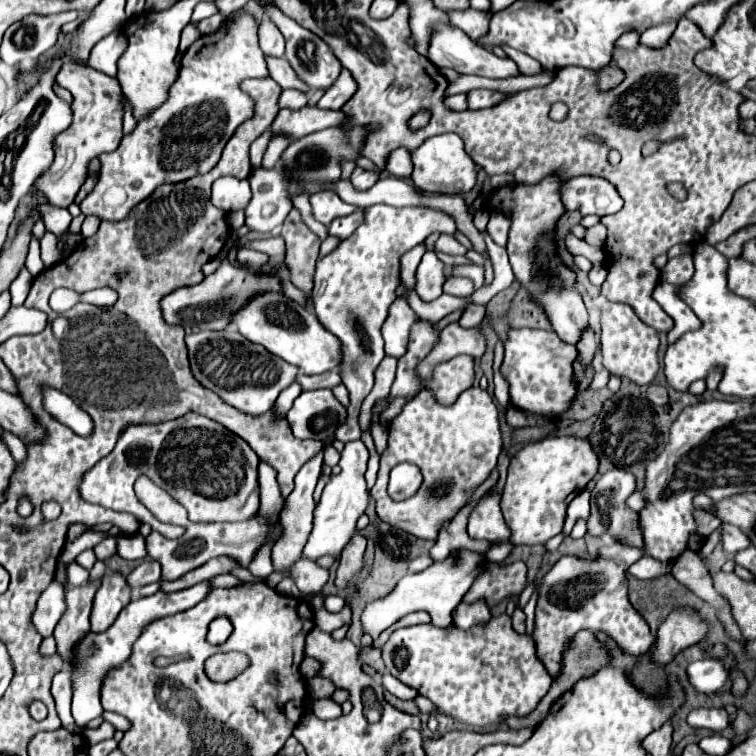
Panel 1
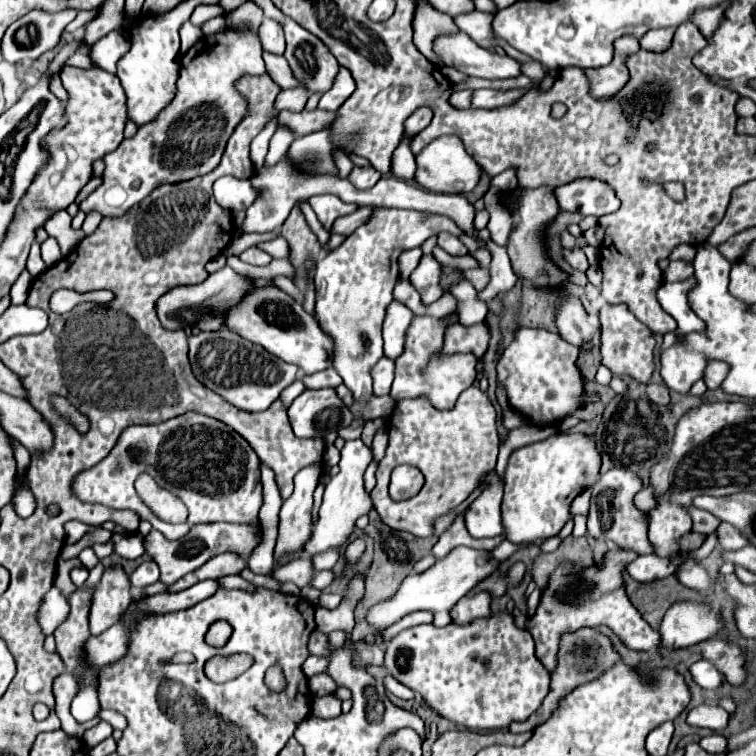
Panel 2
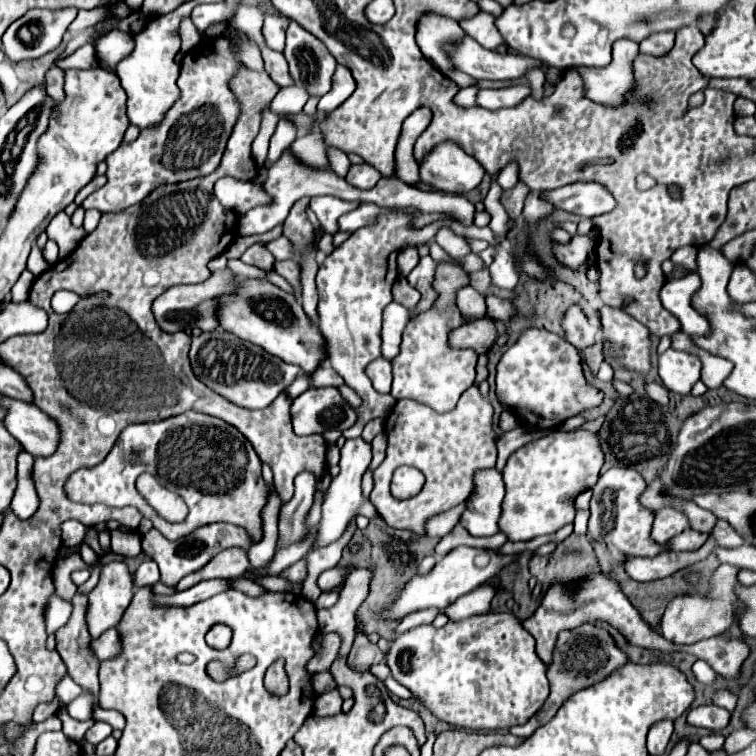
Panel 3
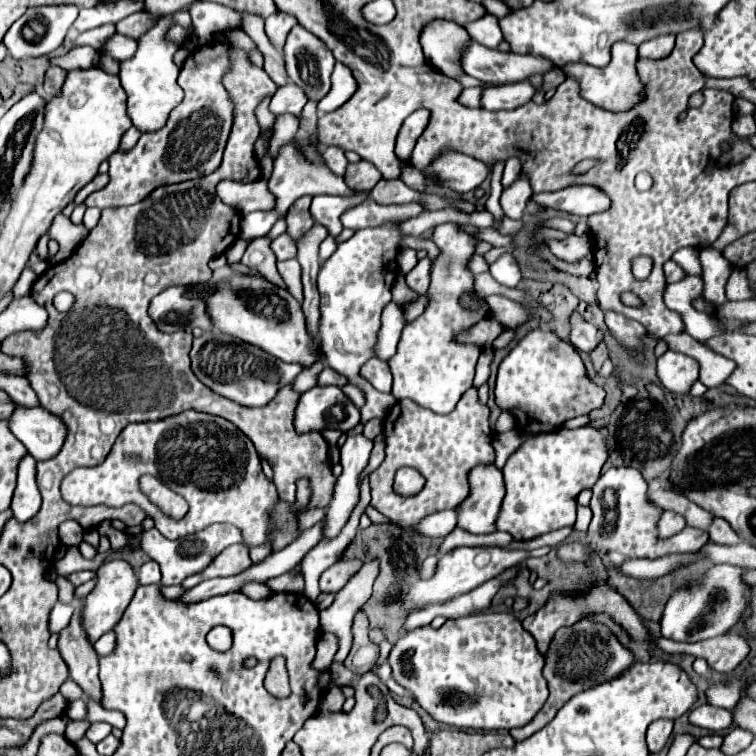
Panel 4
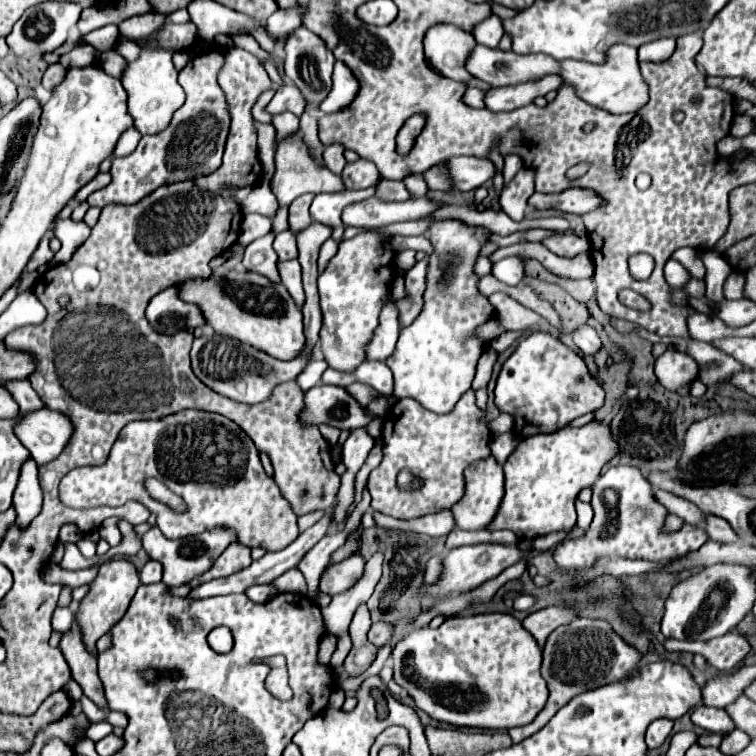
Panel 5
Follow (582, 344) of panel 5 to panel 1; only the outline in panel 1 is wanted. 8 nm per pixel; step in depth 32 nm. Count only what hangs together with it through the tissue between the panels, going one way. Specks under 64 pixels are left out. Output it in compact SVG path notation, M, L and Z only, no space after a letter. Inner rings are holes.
M550 176L550 180L544 180L536 186L506 186L494 192L492 204L512 218L506 248L516 280L526 290L530 290L530 294L544 306L554 332L564 342L578 344L582 332L590 328L590 322L582 296L574 290L576 274L560 262L554 250L554 226L556 220L564 214L564 206L560 202L560 188L562 182L558 180L558 176Z

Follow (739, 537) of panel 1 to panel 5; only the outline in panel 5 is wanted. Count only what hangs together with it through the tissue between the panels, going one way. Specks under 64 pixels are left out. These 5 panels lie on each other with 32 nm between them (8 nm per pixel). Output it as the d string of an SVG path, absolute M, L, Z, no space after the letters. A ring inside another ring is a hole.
M704 514L704 530L710 536L710 540L716 540L716 542L732 544L738 540L738 536L730 528L730 524L718 516L712 516L712 514Z

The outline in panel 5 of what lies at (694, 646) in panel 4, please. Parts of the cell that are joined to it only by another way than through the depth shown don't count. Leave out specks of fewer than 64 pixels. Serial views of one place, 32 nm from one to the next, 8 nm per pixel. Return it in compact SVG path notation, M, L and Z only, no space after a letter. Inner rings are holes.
M728 632L728 634L708 640L708 642L666 640L664 646L666 646L666 650L702 654L708 660L708 664L720 672L732 672L750 652L748 640L744 636L740 636L738 632Z

